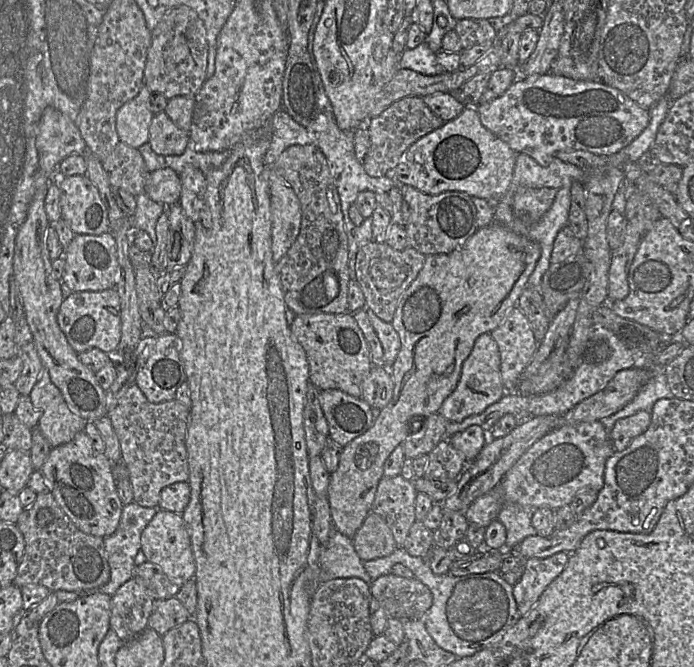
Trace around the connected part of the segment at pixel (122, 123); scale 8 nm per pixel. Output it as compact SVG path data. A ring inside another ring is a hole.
M143 85L136 97L122 105L116 114L119 140L139 148L149 141L149 126L154 116L150 109L151 91Z

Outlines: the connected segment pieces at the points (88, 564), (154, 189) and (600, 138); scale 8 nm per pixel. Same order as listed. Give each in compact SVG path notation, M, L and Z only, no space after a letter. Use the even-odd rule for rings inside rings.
M37 494L30 507L20 514L17 527L25 541L25 550L14 585L42 585L51 592L92 591L107 584L110 568L106 559L104 538L86 534L75 526L61 509L53 494Z
M170 167L150 172L144 192L155 202L166 206L179 203L181 194L179 175Z
M551 73L518 77L501 96L477 105L476 110L487 130L516 153L530 156L543 167L548 167L559 151L616 154L638 137L650 121L650 110L641 108L616 88Z

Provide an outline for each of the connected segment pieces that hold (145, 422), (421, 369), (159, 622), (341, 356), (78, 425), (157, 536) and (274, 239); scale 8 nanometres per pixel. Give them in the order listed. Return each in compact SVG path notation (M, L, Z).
M134 383L119 400L115 409L108 412L120 442L121 461L126 465L132 485L133 501L143 507L157 507L161 491L177 482L188 482L189 469L186 451L186 434L190 409L176 399L151 403Z
M492 222L488 226L478 228L458 249L448 254L425 257L422 269L401 296L391 322L400 338L399 352L390 367L394 383L392 398L381 409L372 425L342 448L337 469L330 474L327 498L332 523L341 534L353 540L371 512L378 483L384 475L385 460L396 446L412 434L412 429L423 427L424 418L439 411L445 398L455 389L463 361L469 356L476 338L497 328L509 311L517 305L540 256L539 243Z
M176 597L154 600L153 610L148 618L148 628L163 637L170 629L181 625L191 617Z
M353 313L295 315L289 329L305 351L310 384L320 390L339 389L353 397L361 397L361 385L372 363L367 342Z
M47 369L42 370L29 396L33 406L39 413L38 429L48 440L51 447L66 444L72 441L77 433L84 431L87 421L68 407L61 391L52 382Z
M159 510L141 534L141 550L148 562L157 564L173 581L186 582L194 578L196 564L191 548L190 534L182 515Z
M269 167L271 250L277 263L296 240L301 227L300 201L293 188Z

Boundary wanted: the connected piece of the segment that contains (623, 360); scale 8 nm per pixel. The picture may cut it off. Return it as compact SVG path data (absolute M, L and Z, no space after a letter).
M593 324L591 341L596 340L605 341L612 350L611 356L605 362L595 364L589 361L582 361L568 379L549 393L531 396L523 396L517 392L505 393L502 398L489 405L483 412L471 415L461 422L447 422L444 438L449 439L455 433L461 432L471 425L479 425L484 431L488 431L505 414L517 416L520 421L543 415L562 416L581 401L603 390L619 371L636 367L641 362L641 357L629 350L612 331L602 325Z

